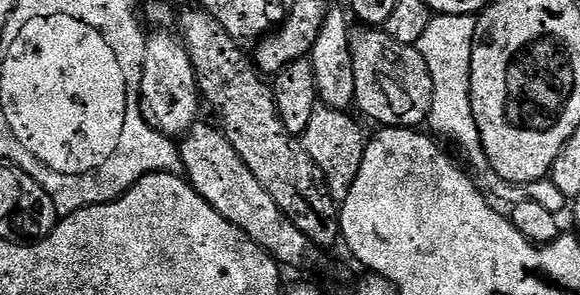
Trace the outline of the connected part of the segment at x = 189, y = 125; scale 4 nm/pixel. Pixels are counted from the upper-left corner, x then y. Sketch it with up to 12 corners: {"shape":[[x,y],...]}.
{"shape":[[181,38],[146,41],[142,106],[154,130],[199,122],[198,74]]}

